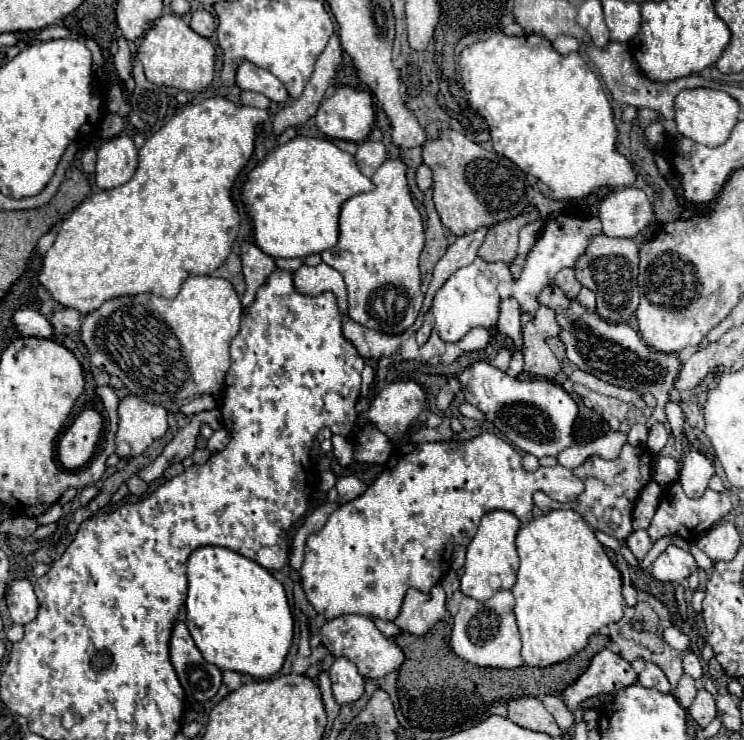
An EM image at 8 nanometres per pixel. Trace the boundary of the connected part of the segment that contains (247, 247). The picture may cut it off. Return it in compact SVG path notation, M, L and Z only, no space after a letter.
M242 243L242 269L244 269L244 281L246 281L246 293L242 297L244 315L248 313L248 307L254 303L256 291L260 285L266 283L268 275L276 269L274 259L262 253L254 243Z

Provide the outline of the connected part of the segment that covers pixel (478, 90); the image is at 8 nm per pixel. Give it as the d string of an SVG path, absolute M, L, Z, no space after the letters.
M498 31L484 41L468 45L460 53L458 67L466 101L472 111L484 117L492 135L494 151L506 159L512 159L512 163L516 163L524 173L530 173L550 185L556 201L566 197L582 199L594 187L626 187L634 183L634 167L616 151L616 125L612 119L610 101L604 95L594 71L578 53L560 55L546 37L536 33L508 37Z

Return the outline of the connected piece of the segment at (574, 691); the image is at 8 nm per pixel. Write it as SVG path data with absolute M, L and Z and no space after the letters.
M602 649L596 653L590 661L590 667L566 689L560 691L560 699L564 699L566 707L570 711L576 711L576 707L600 693L612 693L620 691L632 683L636 683L636 673L630 667L628 661L624 661L620 655Z

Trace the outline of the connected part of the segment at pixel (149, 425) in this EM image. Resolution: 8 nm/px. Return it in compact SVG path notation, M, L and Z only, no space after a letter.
M128 395L120 401L118 417L120 423L116 431L116 455L120 459L142 455L168 431L166 409L136 395Z

